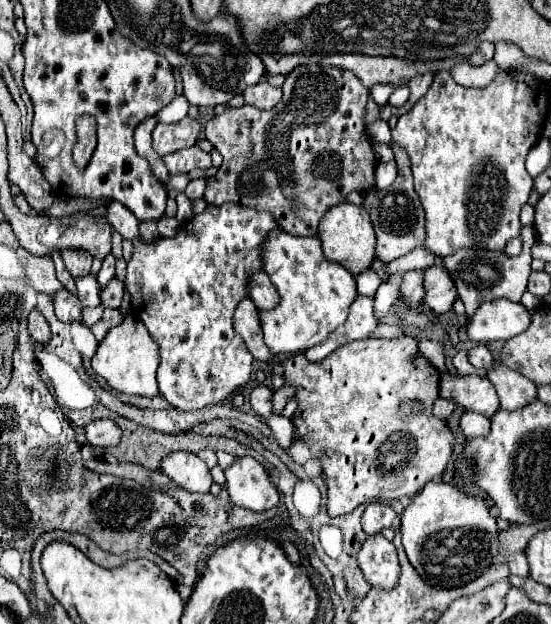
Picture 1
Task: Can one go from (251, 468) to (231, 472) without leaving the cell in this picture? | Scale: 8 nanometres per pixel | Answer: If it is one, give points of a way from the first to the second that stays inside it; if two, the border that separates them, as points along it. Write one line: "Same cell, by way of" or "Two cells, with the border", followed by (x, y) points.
Same cell, by way of (241, 474)

